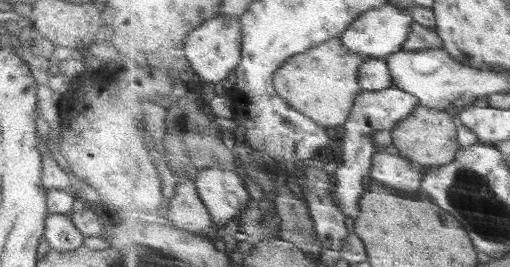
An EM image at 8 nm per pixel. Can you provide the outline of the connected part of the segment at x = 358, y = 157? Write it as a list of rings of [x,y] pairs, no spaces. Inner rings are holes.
[[[394,86],[382,91],[363,91],[363,95],[357,100],[355,110],[347,125],[344,125],[345,136],[341,141],[342,162],[336,173],[335,194],[345,215],[356,217],[360,213],[361,200],[367,191],[366,186],[364,186],[364,178],[371,175],[373,160],[378,152],[378,144],[373,142],[373,134],[380,130],[393,132],[400,122],[412,116],[421,106],[420,99],[400,87]]]

